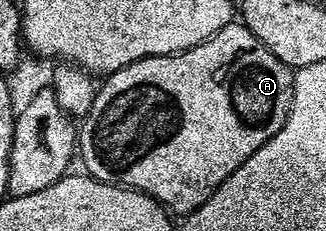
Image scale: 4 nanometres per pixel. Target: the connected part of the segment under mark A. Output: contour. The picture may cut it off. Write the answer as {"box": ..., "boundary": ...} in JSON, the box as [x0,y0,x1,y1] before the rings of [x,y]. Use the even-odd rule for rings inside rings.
{"box":[76,22,295,214],"boundary":[[[232,22],[228,26],[224,26],[224,30],[220,30],[212,38],[183,52],[173,52],[170,56],[140,58],[120,70],[109,73],[103,79],[106,81],[103,84],[101,81],[100,87],[95,91],[90,112],[81,121],[80,135],[76,140],[80,160],[82,156],[82,164],[86,167],[83,169],[94,179],[105,184],[120,184],[123,188],[134,188],[137,192],[148,194],[171,214],[195,212],[201,204],[208,202],[208,198],[214,191],[241,164],[248,162],[248,158],[252,158],[252,154],[256,154],[256,150],[260,150],[260,146],[264,146],[264,142],[268,142],[268,138],[272,138],[272,134],[276,134],[276,130],[280,130],[280,126],[284,126],[292,106],[294,73],[295,69],[280,62],[280,58],[276,58],[276,54],[272,54],[272,50],[268,50],[268,46],[264,46],[264,42],[260,42],[256,38],[256,34],[252,34],[252,30],[248,30],[241,22]]]}

